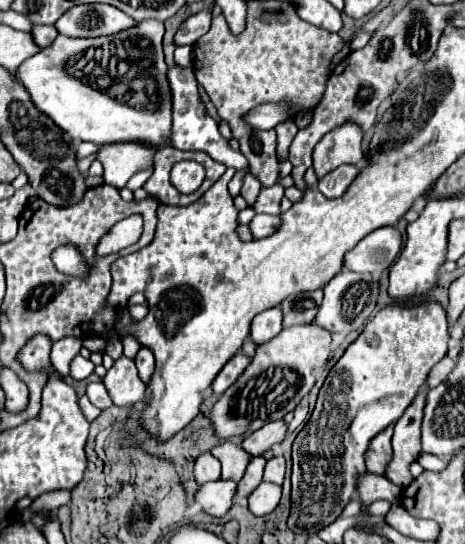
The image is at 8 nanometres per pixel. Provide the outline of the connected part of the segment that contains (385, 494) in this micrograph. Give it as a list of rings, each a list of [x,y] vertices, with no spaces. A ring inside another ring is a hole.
[[[367,472],[365,476],[359,478],[359,488],[357,488],[357,494],[361,498],[361,502],[365,506],[369,506],[371,502],[375,500],[381,500],[381,498],[387,498],[389,502],[397,502],[399,496],[401,496],[401,488],[391,484],[387,478],[383,476],[375,476],[371,472]]]

